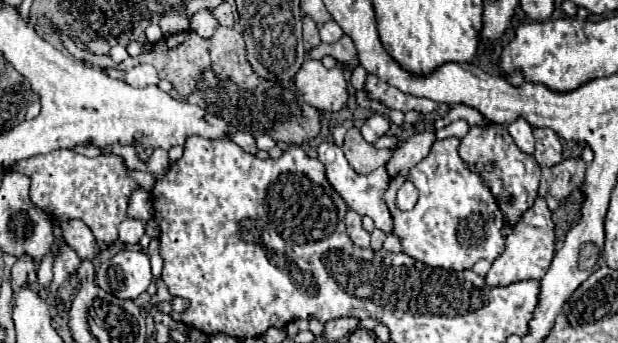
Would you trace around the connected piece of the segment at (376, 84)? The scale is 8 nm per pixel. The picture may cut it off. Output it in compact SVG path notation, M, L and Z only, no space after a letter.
M367 75L365 79L365 93L369 95L371 101L377 101L389 109L397 109L397 111L419 111L419 113L431 113L437 109L437 103L431 99L421 99L421 97L413 97L407 93L401 93L399 89L391 87L389 83L383 83L381 79L377 79L375 75Z

